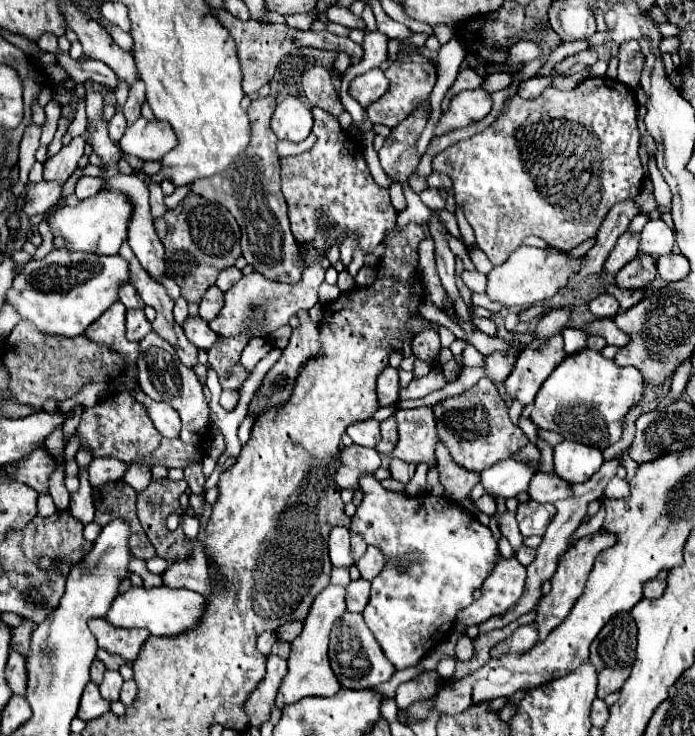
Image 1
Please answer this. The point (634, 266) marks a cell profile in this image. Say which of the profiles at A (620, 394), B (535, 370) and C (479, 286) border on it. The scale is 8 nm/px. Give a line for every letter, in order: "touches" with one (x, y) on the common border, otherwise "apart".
A: apart
B: apart
C: apart

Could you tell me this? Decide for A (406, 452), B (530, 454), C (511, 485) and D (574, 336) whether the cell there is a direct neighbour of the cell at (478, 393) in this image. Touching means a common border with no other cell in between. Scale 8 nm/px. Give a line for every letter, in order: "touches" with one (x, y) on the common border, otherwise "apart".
A: touches (436, 422)
B: touches (519, 449)
C: touches (496, 462)
D: apart

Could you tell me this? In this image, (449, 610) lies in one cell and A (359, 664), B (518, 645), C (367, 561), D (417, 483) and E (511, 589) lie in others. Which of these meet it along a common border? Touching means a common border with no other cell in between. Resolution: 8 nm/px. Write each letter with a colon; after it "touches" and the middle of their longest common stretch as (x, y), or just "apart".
A: touches (377, 642)
B: apart
C: touches (383, 559)
D: touches (413, 495)
E: touches (489, 573)

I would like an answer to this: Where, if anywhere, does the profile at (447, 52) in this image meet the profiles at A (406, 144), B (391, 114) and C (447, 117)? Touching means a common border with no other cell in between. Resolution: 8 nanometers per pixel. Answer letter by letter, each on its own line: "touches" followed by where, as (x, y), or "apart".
A: touches (418, 138)
B: touches (435, 81)
C: touches (435, 124)

